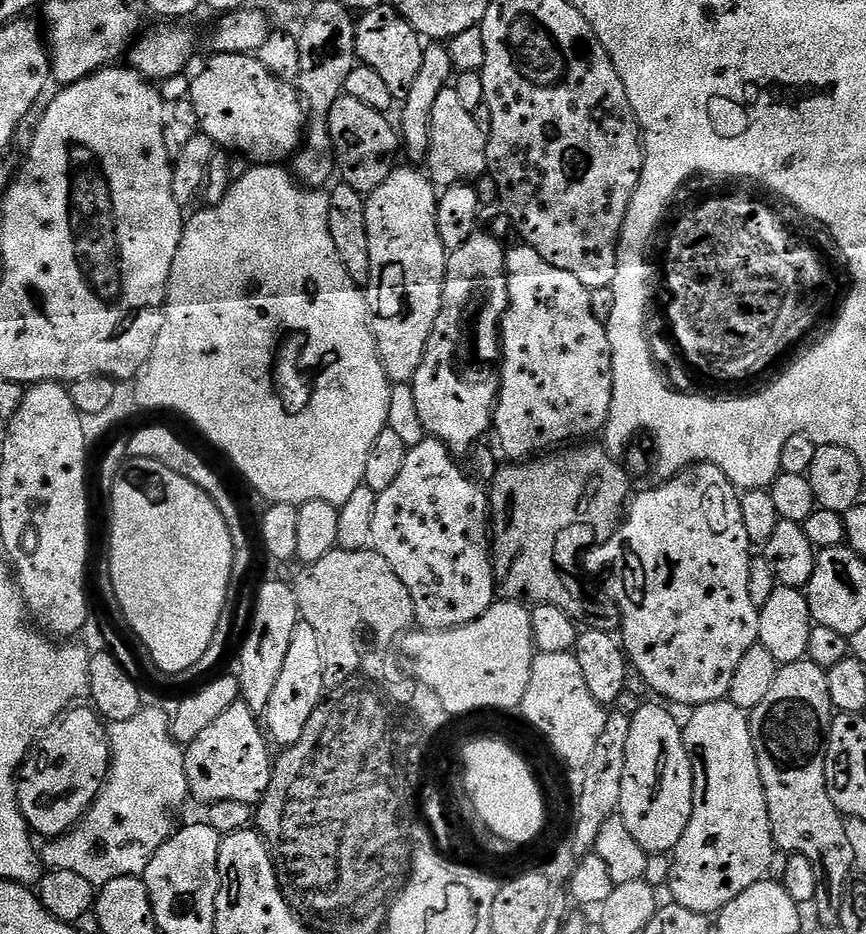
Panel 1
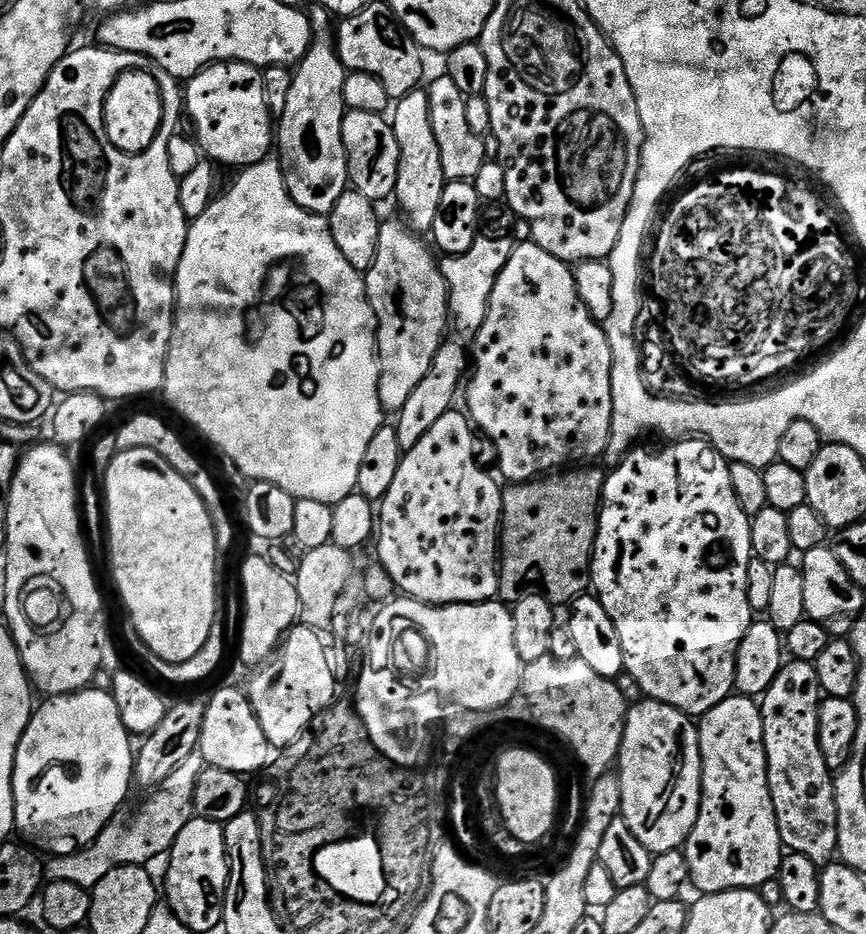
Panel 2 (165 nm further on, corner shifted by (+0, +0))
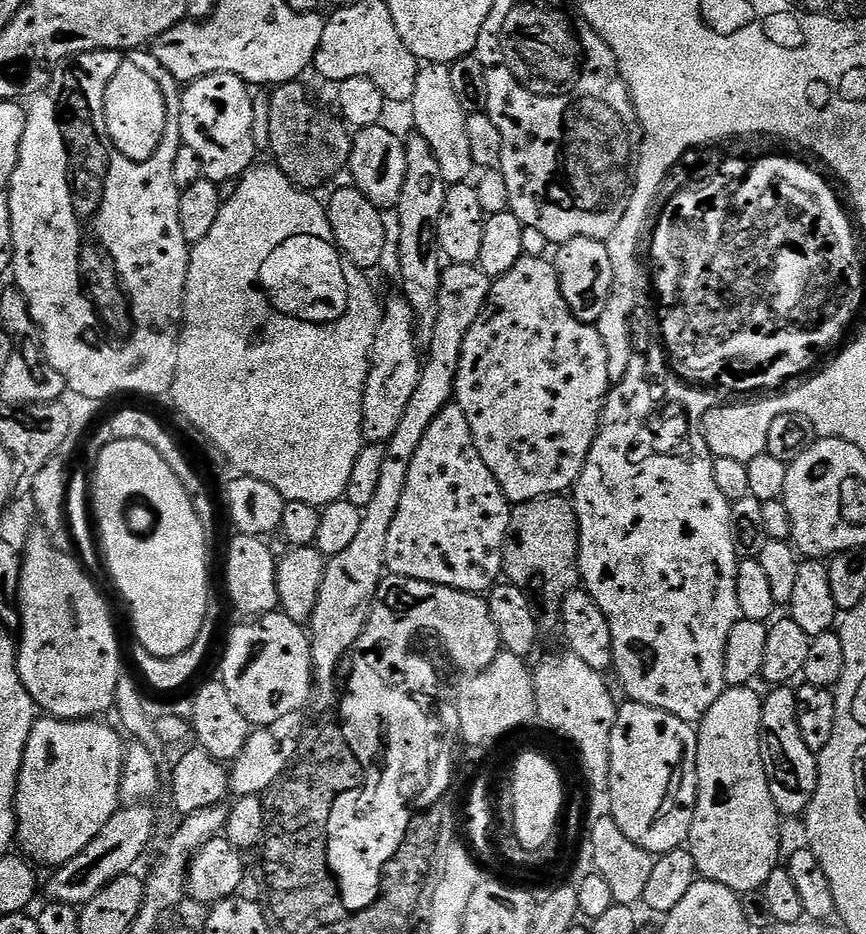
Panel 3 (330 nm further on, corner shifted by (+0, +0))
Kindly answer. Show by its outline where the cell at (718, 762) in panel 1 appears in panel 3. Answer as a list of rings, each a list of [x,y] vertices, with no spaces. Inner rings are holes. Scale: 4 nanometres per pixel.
[[[752,686],[743,688],[725,687],[723,694],[718,698],[718,702],[714,702],[714,706],[710,706],[710,710],[706,710],[706,714],[698,722],[696,733],[696,745],[698,746],[698,754],[696,755],[696,809],[694,810],[694,822],[690,826],[690,834],[686,845],[696,863],[696,871],[703,879],[718,882],[737,894],[763,889],[766,878],[770,878],[770,874],[782,860],[782,852],[780,856],[780,823],[782,823],[782,817],[779,810],[776,809],[774,794],[770,794],[770,782],[766,778],[766,770],[762,762],[762,750],[760,749],[760,723],[762,722],[764,701],[761,693],[756,693],[754,689],[755,687]]]

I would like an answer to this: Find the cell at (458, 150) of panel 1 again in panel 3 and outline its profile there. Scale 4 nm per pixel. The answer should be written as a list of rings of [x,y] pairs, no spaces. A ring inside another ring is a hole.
[[[425,63],[421,67],[410,107],[412,120],[416,123],[415,131],[426,138],[426,142],[430,142],[430,150],[434,150],[434,158],[438,158],[438,167],[442,170],[445,184],[451,186],[465,183],[469,179],[468,175],[474,172],[470,138],[466,138],[469,113],[462,110],[458,97],[454,94],[449,65]]]

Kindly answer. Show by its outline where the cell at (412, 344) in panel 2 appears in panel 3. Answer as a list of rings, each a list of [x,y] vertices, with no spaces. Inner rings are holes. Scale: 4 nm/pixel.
[[[396,294],[388,301],[383,301],[380,329],[372,347],[368,380],[364,384],[362,434],[367,443],[384,444],[392,437],[394,430],[398,430],[406,405],[414,390],[418,390],[421,367],[422,352],[416,335],[416,313],[404,295]]]

